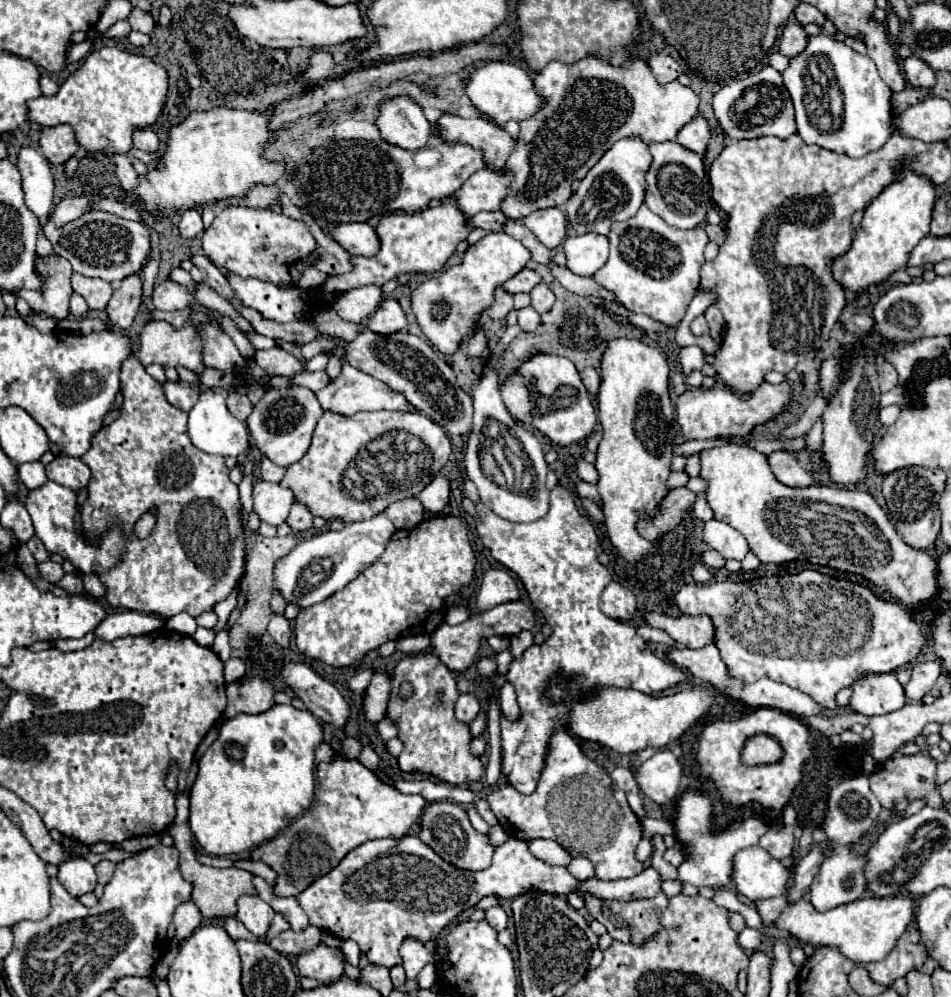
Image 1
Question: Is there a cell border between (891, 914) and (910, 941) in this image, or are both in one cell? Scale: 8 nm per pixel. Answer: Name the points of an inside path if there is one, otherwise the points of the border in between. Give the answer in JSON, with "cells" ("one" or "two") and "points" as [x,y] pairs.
{"cells":"two","points":[[862,965],[883,961],[884,957],[892,951],[898,939],[906,932],[908,925],[914,920]]}

